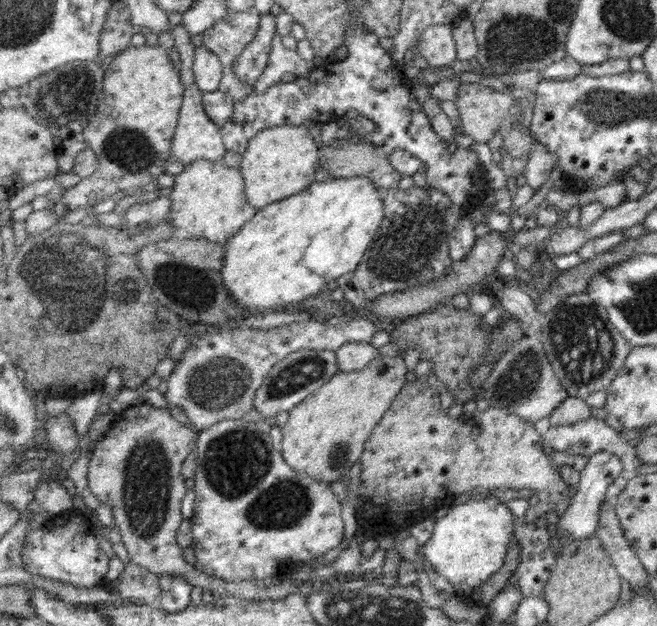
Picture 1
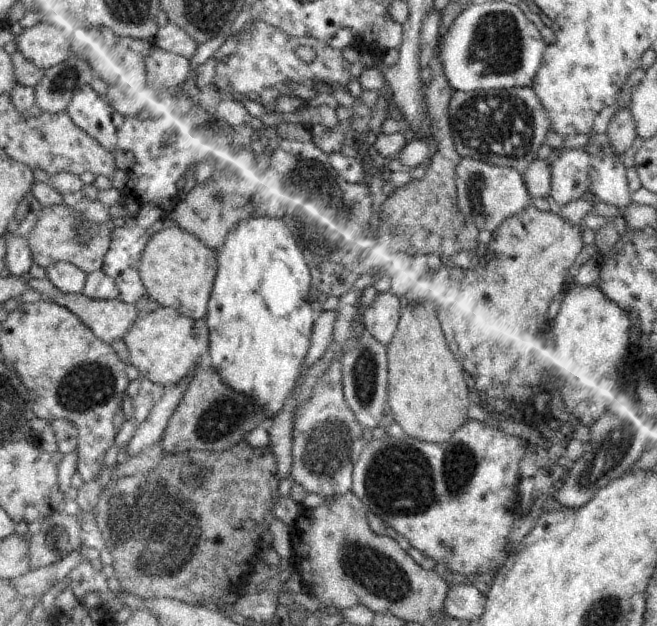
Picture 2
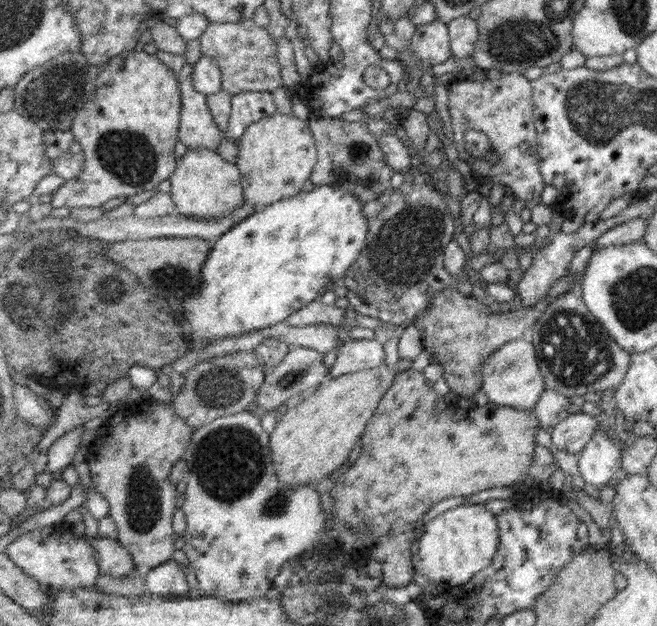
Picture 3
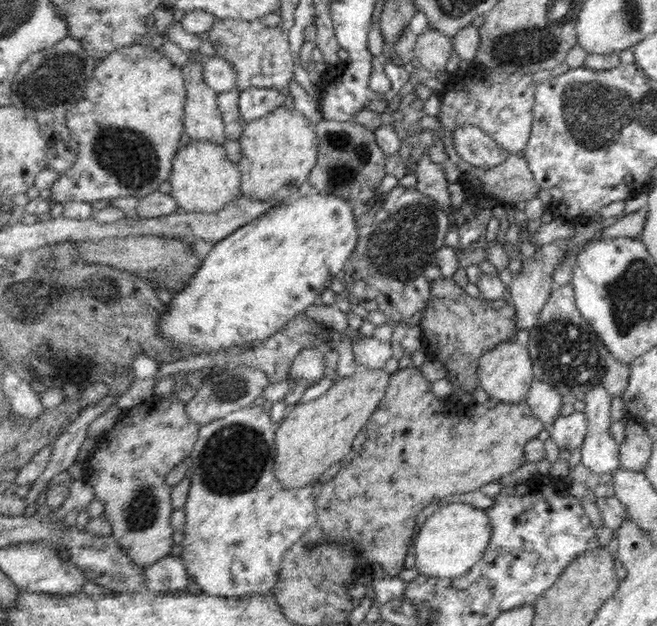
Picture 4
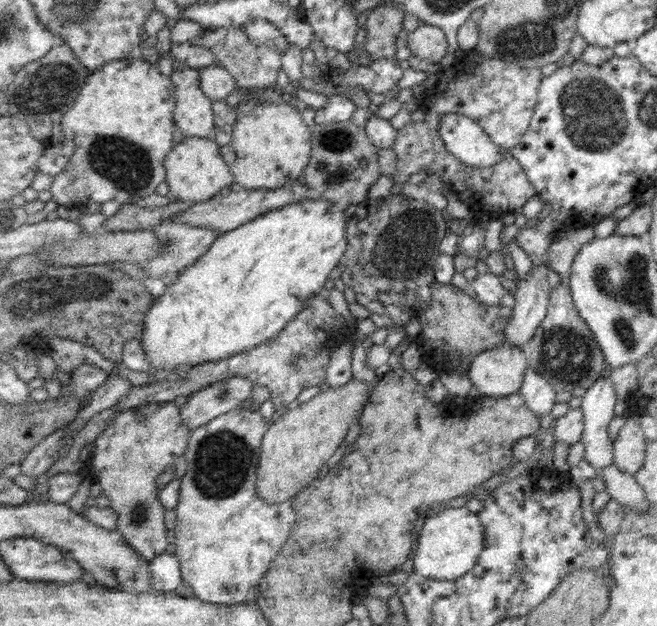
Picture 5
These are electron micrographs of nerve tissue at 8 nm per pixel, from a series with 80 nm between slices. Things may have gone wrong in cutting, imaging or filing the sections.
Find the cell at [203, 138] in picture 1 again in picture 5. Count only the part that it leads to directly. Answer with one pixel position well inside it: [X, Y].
[196, 113]

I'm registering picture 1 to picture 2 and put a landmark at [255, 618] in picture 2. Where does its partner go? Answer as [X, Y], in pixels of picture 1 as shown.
[37, 425]

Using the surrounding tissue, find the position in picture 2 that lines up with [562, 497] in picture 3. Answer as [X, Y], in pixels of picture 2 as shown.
[610, 226]

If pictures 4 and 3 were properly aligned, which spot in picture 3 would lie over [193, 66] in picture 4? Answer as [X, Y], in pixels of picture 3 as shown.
[184, 73]

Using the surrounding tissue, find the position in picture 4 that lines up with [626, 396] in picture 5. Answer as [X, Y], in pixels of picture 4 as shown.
[624, 398]

